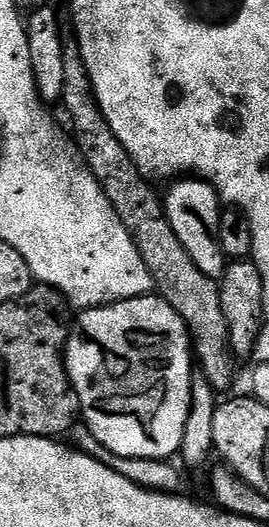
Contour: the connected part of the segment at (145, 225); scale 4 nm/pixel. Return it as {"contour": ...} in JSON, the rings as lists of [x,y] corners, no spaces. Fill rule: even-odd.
{"contour":[[[63,25],[62,44],[64,92],[61,105],[66,106],[70,113],[70,122],[74,125],[72,138],[76,149],[90,175],[100,184],[104,196],[108,196],[116,216],[120,216],[124,228],[128,228],[140,252],[140,260],[144,260],[144,268],[152,272],[157,297],[165,300],[178,313],[180,320],[184,320],[192,339],[197,369],[205,374],[214,391],[223,392],[222,390],[228,389],[234,382],[236,359],[230,346],[228,320],[224,320],[224,308],[220,308],[219,279],[209,278],[207,274],[200,272],[196,260],[188,256],[184,244],[180,244],[180,236],[172,232],[163,195],[157,194],[150,187],[151,179],[143,174],[132,156],[128,156],[124,144],[116,140],[116,132],[112,132],[104,112],[98,107],[92,80],[88,76],[88,68],[84,64],[84,56],[73,25]]]}

